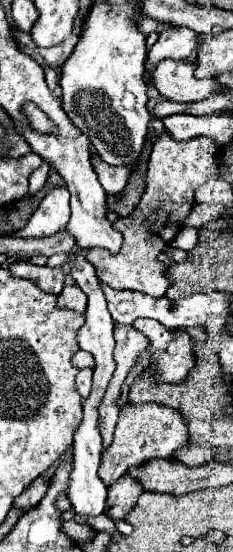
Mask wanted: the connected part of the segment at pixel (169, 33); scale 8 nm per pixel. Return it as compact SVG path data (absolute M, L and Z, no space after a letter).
M169 27L159 33L157 43L149 49L147 77L155 69L155 63L163 59L187 59L199 45L201 37L189 27Z

